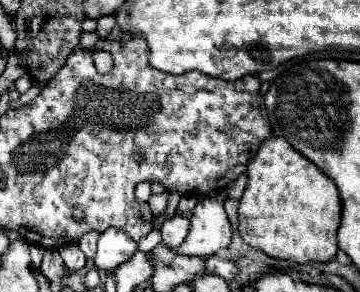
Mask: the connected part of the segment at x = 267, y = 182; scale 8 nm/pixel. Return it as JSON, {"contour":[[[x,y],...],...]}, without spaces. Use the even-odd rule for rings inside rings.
{"contour":[[[270,137],[248,163],[248,185],[240,199],[240,237],[268,257],[294,263],[332,261],[338,251],[336,233],[342,217],[340,193],[314,163],[306,161],[280,137]]]}

